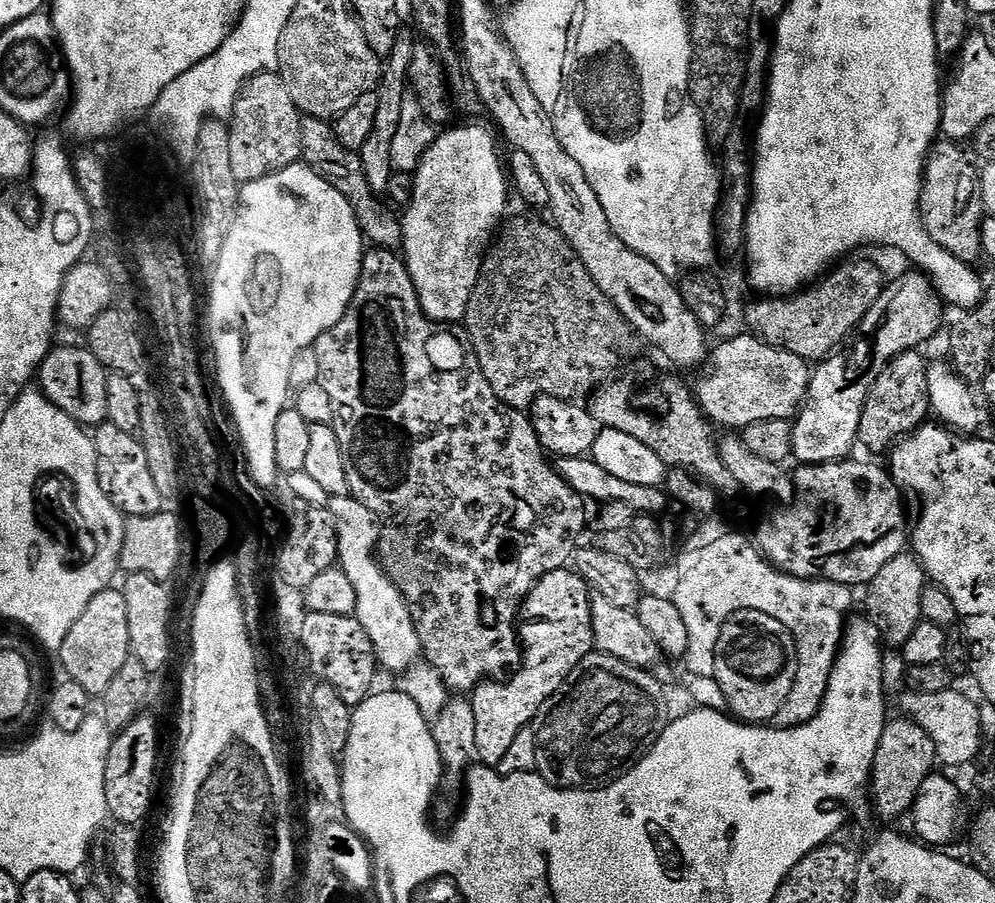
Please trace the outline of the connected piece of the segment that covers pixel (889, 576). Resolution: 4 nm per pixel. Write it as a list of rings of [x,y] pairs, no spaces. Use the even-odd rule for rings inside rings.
[[[908,550],[890,558],[890,562],[886,562],[886,566],[882,566],[882,570],[878,570],[878,574],[874,574],[874,578],[867,584],[868,597],[864,600],[865,606],[868,607],[866,616],[872,621],[873,627],[879,632],[880,639],[885,645],[905,644],[915,628],[921,624],[920,611],[924,587],[926,587],[924,566]]]

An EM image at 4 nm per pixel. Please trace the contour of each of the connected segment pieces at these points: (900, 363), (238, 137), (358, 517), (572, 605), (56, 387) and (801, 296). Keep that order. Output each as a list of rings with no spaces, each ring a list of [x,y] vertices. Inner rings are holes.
[[[913,350],[898,354],[888,364],[881,367],[868,391],[868,397],[860,419],[859,443],[865,444],[872,452],[891,449],[896,441],[911,434],[929,419],[928,373],[929,361]]]
[[[259,72],[244,83],[230,117],[229,136],[231,169],[241,186],[266,178],[301,159],[302,114],[279,74]]]
[[[352,495],[333,496],[326,505],[327,512],[331,516],[331,523],[334,525],[334,549],[338,557],[338,567],[346,574],[354,586],[354,594],[358,594],[358,606],[356,607],[355,618],[362,626],[364,637],[372,643],[372,655],[375,662],[381,669],[384,668],[391,674],[399,674],[412,664],[421,659],[420,639],[418,630],[412,621],[412,612],[408,603],[404,601],[404,595],[390,582],[390,578],[384,573],[378,559],[378,545],[372,541],[372,532],[378,527],[378,521],[370,509],[362,506],[362,502],[355,500]]]
[[[567,567],[546,574],[532,588],[518,617],[518,639],[522,663],[517,672],[503,682],[481,682],[472,689],[474,710],[475,759],[484,766],[499,766],[506,750],[522,729],[535,721],[538,710],[566,682],[566,674],[593,651],[590,585]]]
[[[81,346],[53,347],[37,368],[36,382],[39,391],[63,413],[84,428],[96,428],[107,421],[106,382],[108,371],[98,358]]]
[[[868,260],[848,263],[833,267],[823,278],[799,292],[756,298],[760,300],[754,301],[744,312],[747,331],[755,334],[762,343],[798,354],[798,358],[803,360],[819,362],[828,359],[859,326],[886,285],[886,277],[880,273],[878,265]]]

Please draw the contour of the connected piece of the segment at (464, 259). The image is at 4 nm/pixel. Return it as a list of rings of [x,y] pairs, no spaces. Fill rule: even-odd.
[[[464,122],[461,128],[449,127],[444,130],[449,132],[441,131],[437,135],[414,171],[406,201],[408,209],[404,216],[402,212],[402,259],[416,287],[420,309],[429,320],[445,326],[452,326],[455,320],[456,323],[463,321],[466,306],[470,306],[470,294],[474,294],[474,286],[480,277],[480,265],[484,262],[486,249],[498,225],[505,219],[508,192],[510,196],[506,168],[502,156],[500,160],[496,153],[497,137],[491,127],[483,128],[476,123],[480,122]]]

